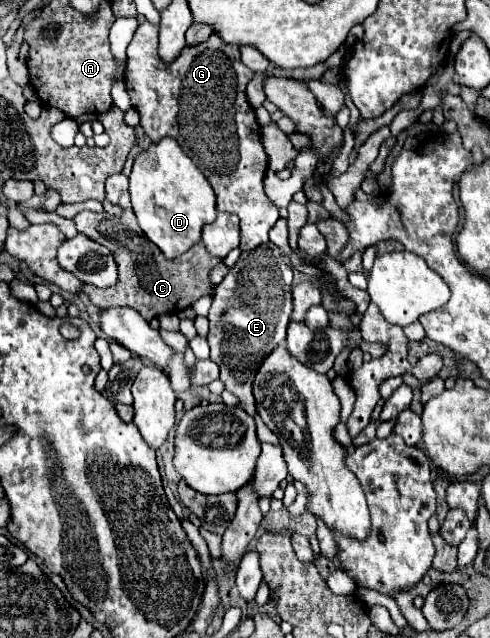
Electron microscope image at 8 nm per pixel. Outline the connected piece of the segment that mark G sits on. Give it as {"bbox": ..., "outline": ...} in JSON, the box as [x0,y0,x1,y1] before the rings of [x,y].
{"bbox":[125,23,279,253],"outline":[[[151,23],[139,25],[133,35],[133,41],[127,47],[127,67],[125,67],[125,85],[131,97],[131,105],[141,115],[141,127],[151,137],[153,143],[159,143],[163,137],[175,139],[183,153],[193,159],[193,163],[203,171],[211,183],[217,197],[217,211],[233,213],[241,219],[241,253],[267,243],[269,229],[279,219],[279,209],[265,195],[265,171],[267,171],[267,153],[261,145],[259,123],[255,119],[253,107],[247,101],[245,87],[253,79],[253,71],[243,65],[239,57],[239,47],[219,43],[217,35],[211,35],[207,43],[197,47],[185,47],[175,63],[163,63],[157,55],[157,27]]]}

